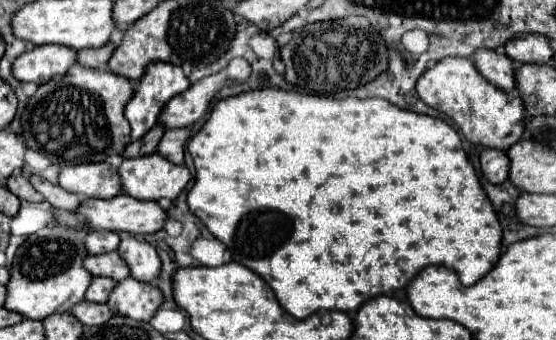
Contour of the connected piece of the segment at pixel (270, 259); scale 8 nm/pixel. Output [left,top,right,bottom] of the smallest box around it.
[187,87,503,319]

